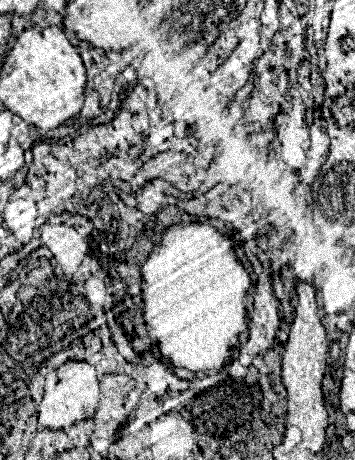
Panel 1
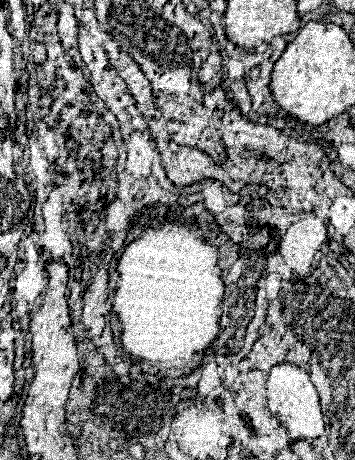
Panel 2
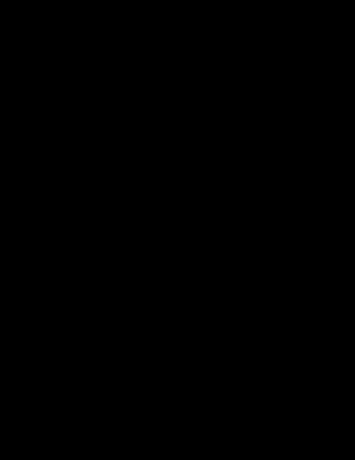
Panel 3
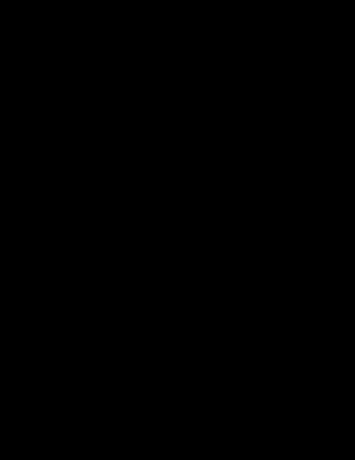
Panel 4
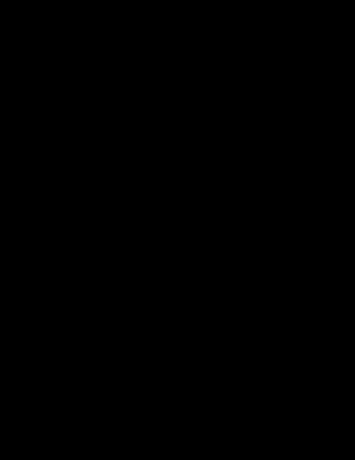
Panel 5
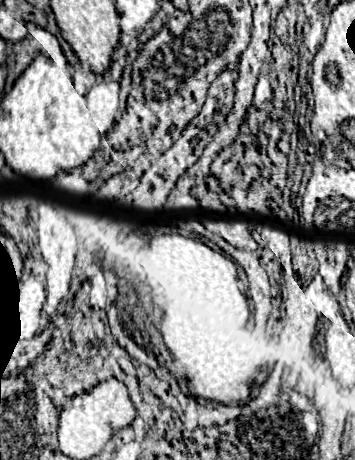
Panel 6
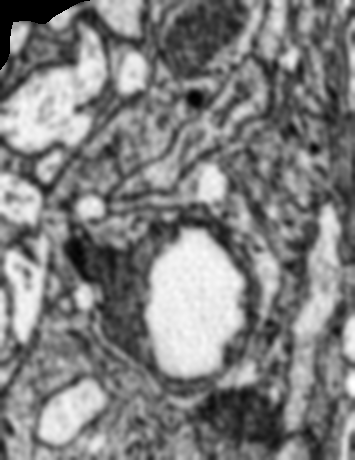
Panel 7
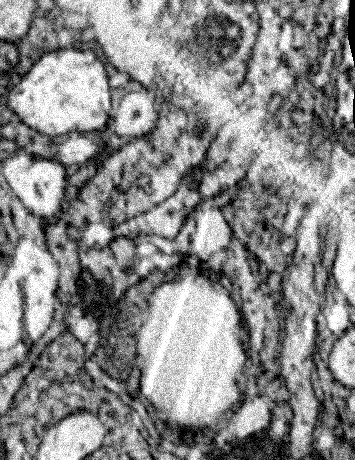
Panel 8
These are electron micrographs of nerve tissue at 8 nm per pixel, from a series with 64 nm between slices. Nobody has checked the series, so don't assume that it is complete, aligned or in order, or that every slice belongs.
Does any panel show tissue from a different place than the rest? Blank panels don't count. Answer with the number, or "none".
none

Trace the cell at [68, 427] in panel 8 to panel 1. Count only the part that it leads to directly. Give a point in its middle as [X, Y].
[76, 399]

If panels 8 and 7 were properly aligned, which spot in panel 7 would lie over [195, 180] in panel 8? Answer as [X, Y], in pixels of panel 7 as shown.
[193, 144]

